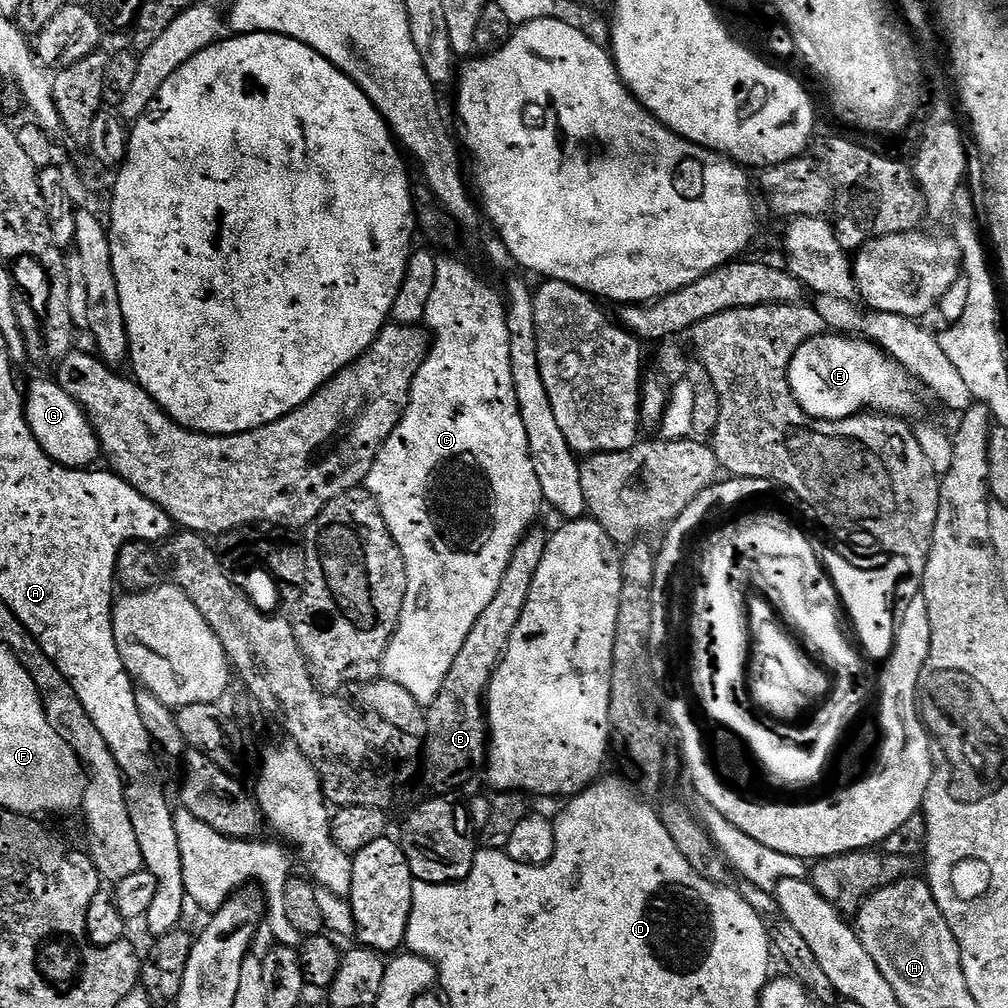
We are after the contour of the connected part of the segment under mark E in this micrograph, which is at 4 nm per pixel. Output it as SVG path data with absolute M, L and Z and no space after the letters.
M847 334L815 336L813 340L808 340L802 346L798 346L798 350L792 356L790 370L788 371L788 385L798 402L798 406L802 406L802 410L806 414L813 416L816 420L845 420L851 416L863 413L865 410L875 410L880 414L900 414L900 411L908 412L912 408L912 400L910 397L904 396L904 380L906 381L906 373L895 360L889 358L875 344L868 340L864 338L853 338Z

